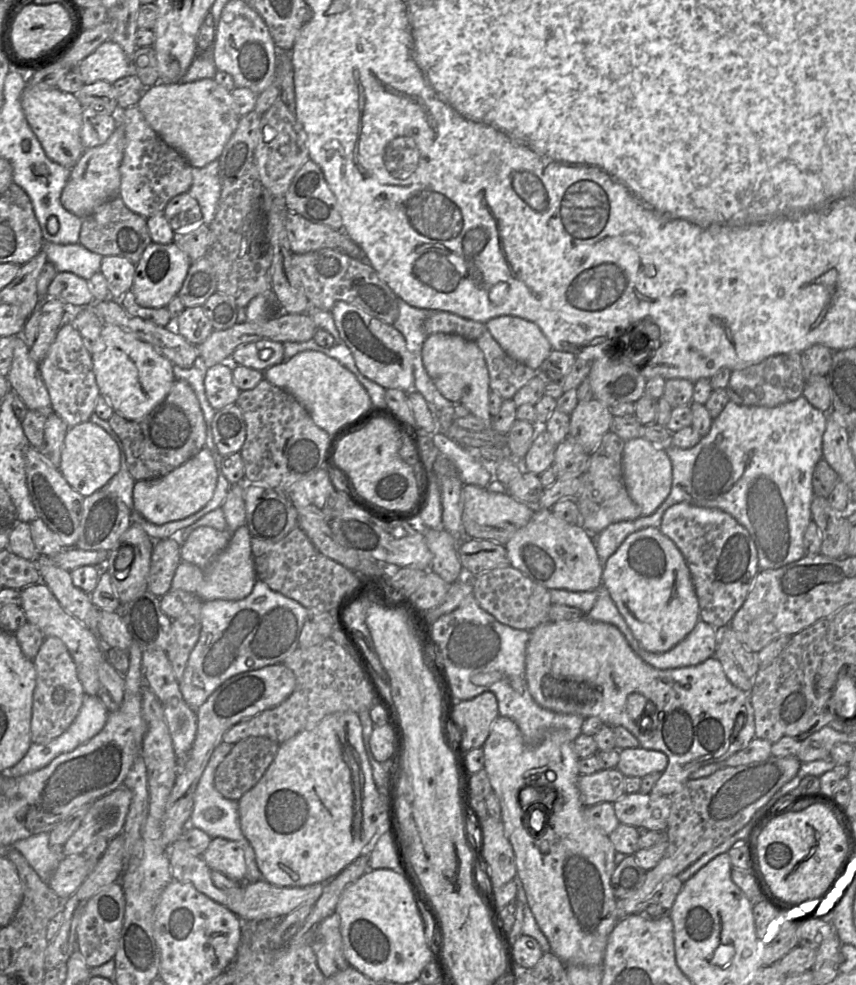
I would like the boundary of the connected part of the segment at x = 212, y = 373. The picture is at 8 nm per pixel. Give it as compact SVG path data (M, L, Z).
M228 362L207 368L204 386L206 397L216 411L236 404L241 392L233 383L233 365Z

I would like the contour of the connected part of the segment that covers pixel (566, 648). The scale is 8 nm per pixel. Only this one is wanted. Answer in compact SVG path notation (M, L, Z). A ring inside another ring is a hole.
M587 616L570 621L547 621L531 630L530 639L526 648L525 675L528 690L534 701L541 707L557 713L576 714L584 719L595 716L606 725L612 727L623 726L637 738L639 741L639 747L663 752L668 758L668 764L665 770L661 773L658 781L653 785L650 795L673 795L683 787L694 771L707 764L724 762L736 752L744 749L748 743L755 738L755 719L754 711L750 702L750 694L739 689L729 681L717 658L713 656L694 666L665 670L657 669L646 663L633 651L623 633L616 626L605 622L590 620ZM631 693L642 694L647 698L647 700L652 701L656 706L655 712L644 714L644 729L647 728L647 731L642 731L639 727L639 723L633 721L627 713L626 699Z

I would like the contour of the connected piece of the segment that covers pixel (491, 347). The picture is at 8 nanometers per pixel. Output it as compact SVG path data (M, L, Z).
M488 329L475 342L485 358L490 390L498 393L503 400L513 398L537 374L537 370L511 358Z

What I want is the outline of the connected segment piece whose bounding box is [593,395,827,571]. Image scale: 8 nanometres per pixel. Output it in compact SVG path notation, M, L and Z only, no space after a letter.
M801 395L798 399L773 408L741 406L733 401L729 401L721 414L712 421L709 433L702 437L698 444L689 449L682 449L671 446L665 449L672 464L672 488L666 500L659 508L649 516L641 516L633 521L622 521L609 525L601 533L594 536L595 547L602 566L607 562L611 555L620 547L623 541L632 533L648 527L660 528L664 513L671 506L686 502L694 506L703 508L716 508L730 514L738 523L744 526L753 539L757 554L760 571L768 569L778 569L790 563L798 561L805 556L804 534L807 526L812 520L811 503L815 496L813 492L812 476L817 462L823 458L822 438L826 429L827 414L818 410Z

